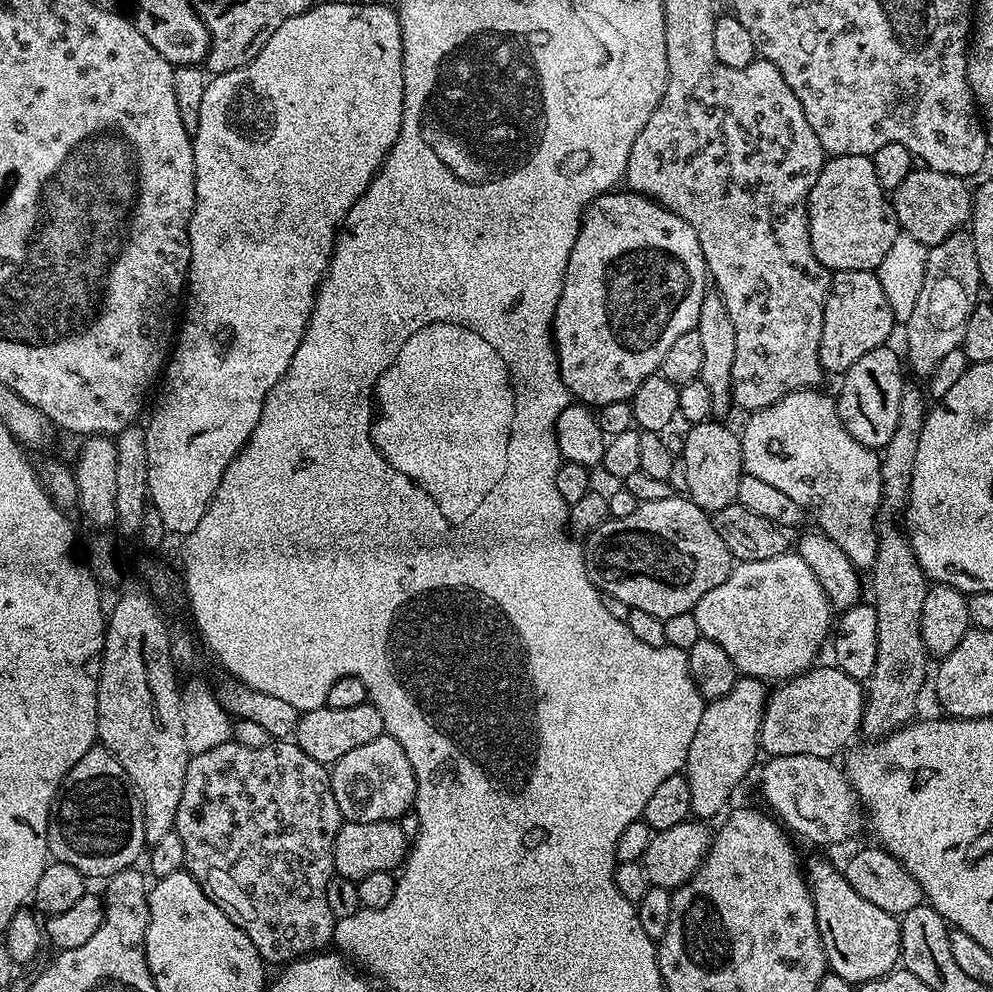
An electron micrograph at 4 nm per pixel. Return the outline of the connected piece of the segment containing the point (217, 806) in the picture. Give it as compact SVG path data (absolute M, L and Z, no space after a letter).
M277 740L264 742L268 744L228 744L222 742L202 754L192 756L186 766L186 782L182 786L182 802L178 802L175 832L182 838L182 847L186 849L184 866L188 873L202 886L202 890L212 901L220 907L245 934L254 942L254 950L269 965L283 966L294 960L301 960L303 956L314 956L323 952L333 943L332 935L336 929L336 915L330 910L326 902L326 886L334 875L332 866L332 851L334 838L338 834L342 823L340 807L332 793L332 778L329 769L323 764L314 762L310 754L306 754L294 742Z

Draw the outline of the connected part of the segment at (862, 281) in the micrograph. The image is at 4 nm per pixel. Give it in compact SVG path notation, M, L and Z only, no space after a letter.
M841 272L829 283L822 314L822 342L818 346L825 373L843 374L866 354L889 343L888 335L898 324L876 272Z

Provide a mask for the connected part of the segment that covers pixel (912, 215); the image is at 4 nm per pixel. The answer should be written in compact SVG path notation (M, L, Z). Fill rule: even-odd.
M927 166L913 167L912 172L906 174L902 186L890 193L901 233L922 242L929 249L942 242L942 238L961 231L972 219L974 192L971 187L968 189L968 184L969 181L962 176L939 172Z

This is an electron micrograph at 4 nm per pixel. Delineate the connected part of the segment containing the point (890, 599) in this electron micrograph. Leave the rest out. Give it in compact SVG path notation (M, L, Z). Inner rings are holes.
M914 382L905 383L902 398L899 399L897 429L880 456L883 494L875 516L876 557L870 569L870 600L875 604L878 614L878 662L874 662L874 674L866 682L864 717L860 723L863 735L868 735L865 736L868 738L883 738L909 723L917 715L916 703L920 700L924 679L927 676L929 679L930 676L930 657L922 642L922 602L928 593L930 581L924 575L902 527L915 455L918 454L922 426L928 413L928 402L923 389L912 383Z

